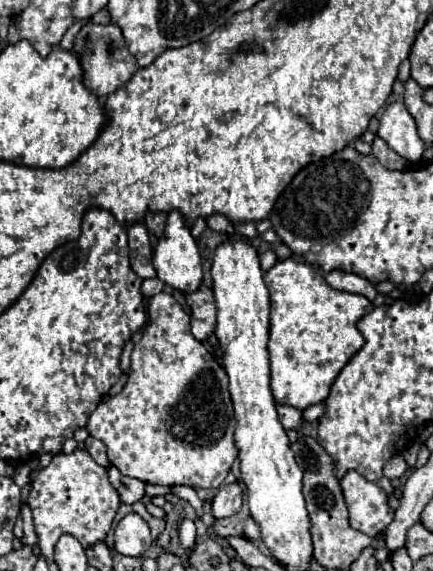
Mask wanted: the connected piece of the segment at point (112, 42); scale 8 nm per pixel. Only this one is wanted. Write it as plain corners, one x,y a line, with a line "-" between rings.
88,23
86,27
82,27
74,41
74,53
78,55
84,69
84,85
98,97
106,97
116,89
120,89
138,69
134,55
130,55
130,51
126,49
126,41
120,29
112,23
110,25

